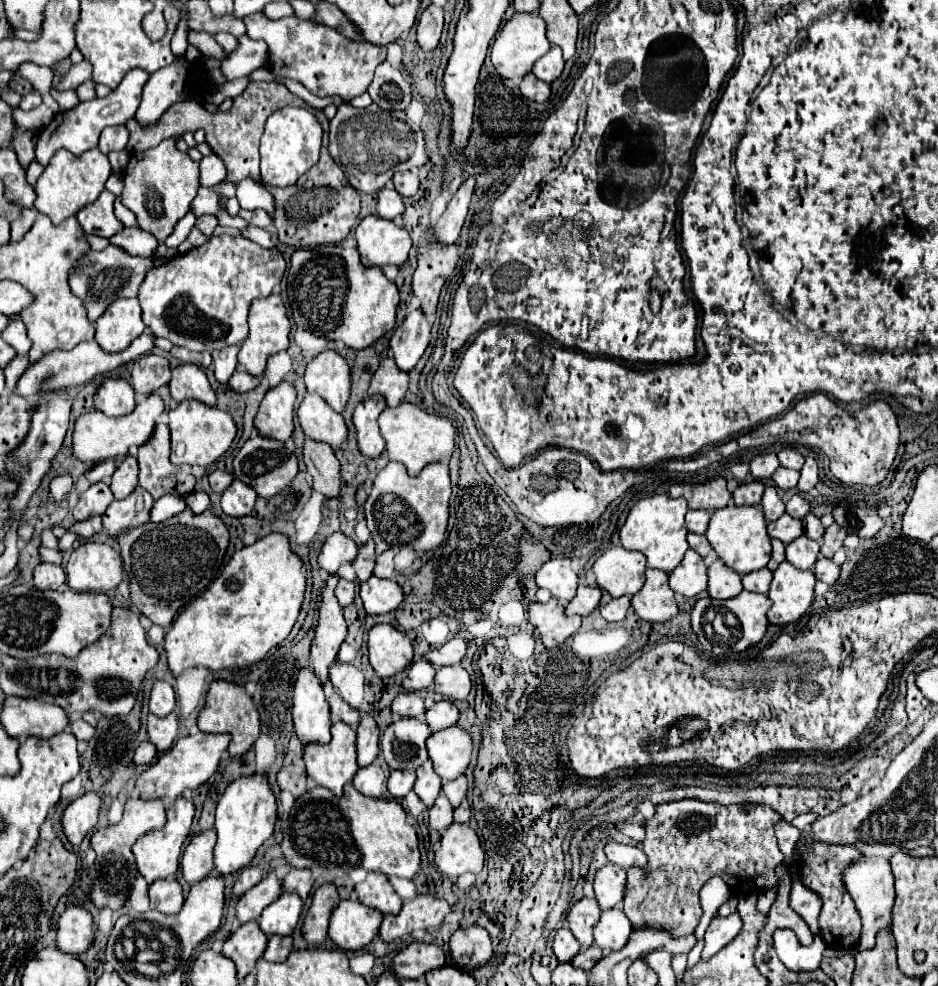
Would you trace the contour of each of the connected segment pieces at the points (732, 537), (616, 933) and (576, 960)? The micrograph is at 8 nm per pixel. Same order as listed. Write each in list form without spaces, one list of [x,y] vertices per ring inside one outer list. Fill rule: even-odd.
[[[726,506],[720,508],[712,514],[708,530],[706,530],[706,538],[712,544],[712,548],[716,550],[716,554],[720,556],[720,560],[732,568],[734,572],[738,572],[740,576],[752,572],[752,570],[760,570],[768,564],[770,560],[770,536],[766,534],[766,520],[764,514],[758,506]]]
[[[620,906],[604,910],[598,924],[594,926],[594,944],[602,950],[618,950],[628,942],[632,924],[624,916]]]
[[[594,944],[590,948],[584,948],[580,950],[574,958],[572,958],[572,964],[576,964],[576,968],[584,968],[584,970],[590,970],[592,964],[596,964],[596,960],[600,960],[600,954],[602,950],[596,948]]]

